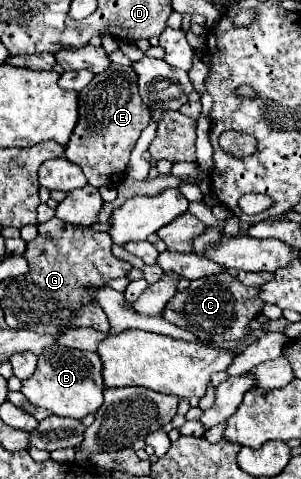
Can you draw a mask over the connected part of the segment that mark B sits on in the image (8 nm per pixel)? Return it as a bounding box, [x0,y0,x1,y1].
[22,345,104,419]

